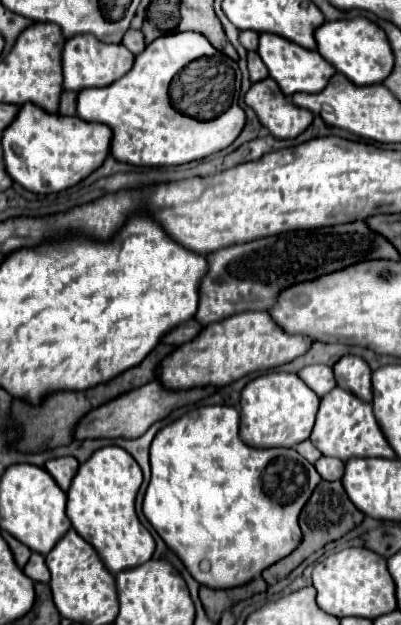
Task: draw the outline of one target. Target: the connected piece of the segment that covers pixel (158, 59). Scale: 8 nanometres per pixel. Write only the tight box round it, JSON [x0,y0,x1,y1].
[59,32,245,166]

